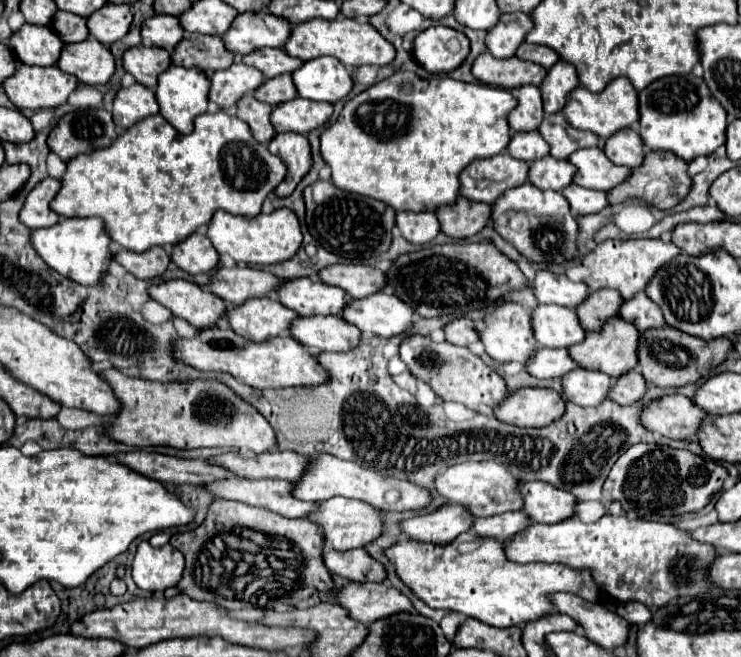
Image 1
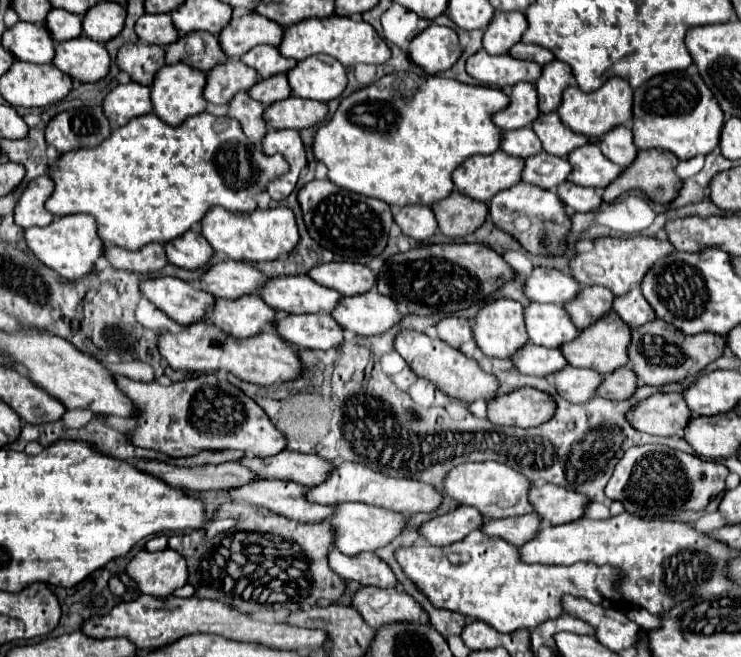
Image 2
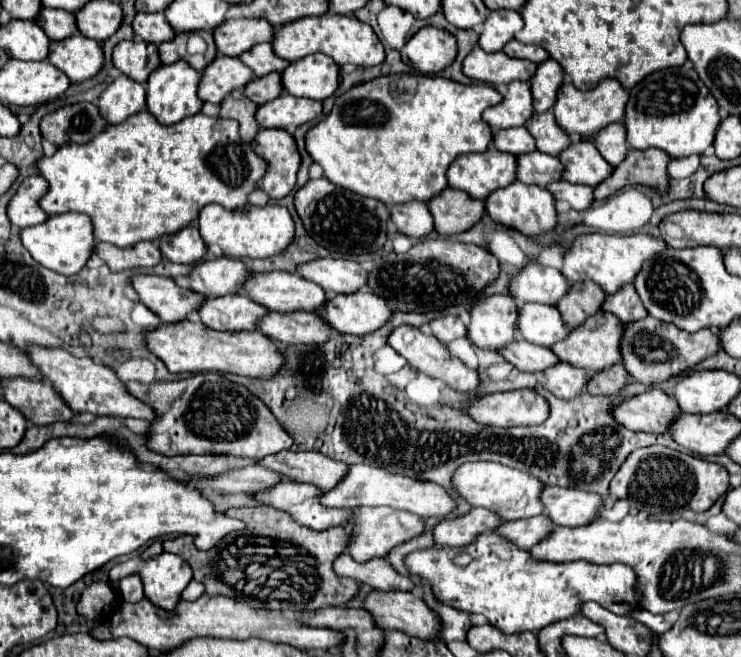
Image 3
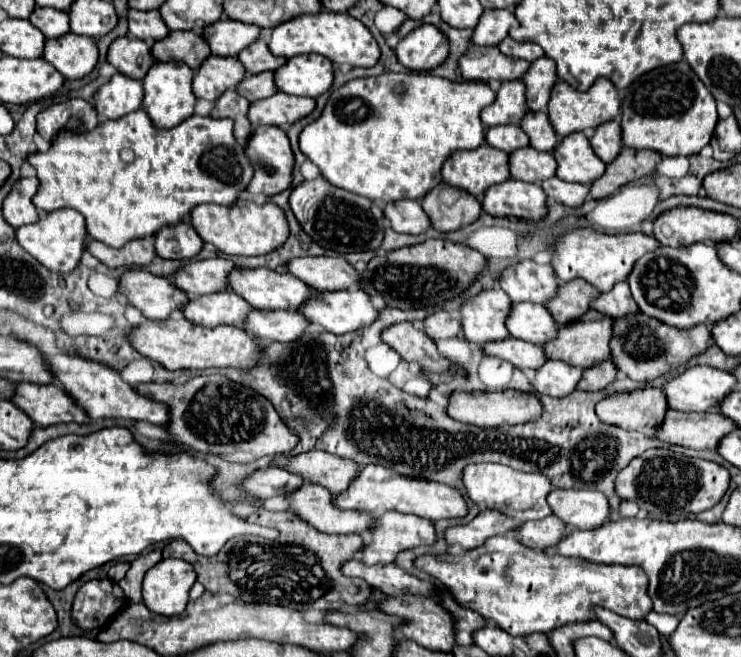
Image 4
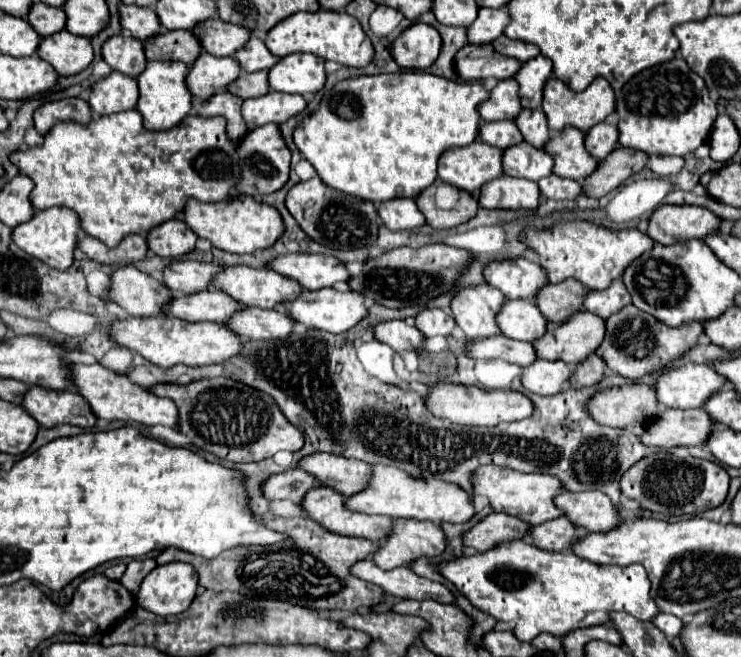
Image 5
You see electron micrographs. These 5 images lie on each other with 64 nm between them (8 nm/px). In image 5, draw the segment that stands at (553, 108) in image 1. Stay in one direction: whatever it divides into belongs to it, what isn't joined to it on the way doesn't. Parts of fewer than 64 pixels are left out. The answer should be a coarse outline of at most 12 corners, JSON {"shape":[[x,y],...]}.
{"shape":[[538,56],[514,76],[524,108],[540,108],[552,62]]}

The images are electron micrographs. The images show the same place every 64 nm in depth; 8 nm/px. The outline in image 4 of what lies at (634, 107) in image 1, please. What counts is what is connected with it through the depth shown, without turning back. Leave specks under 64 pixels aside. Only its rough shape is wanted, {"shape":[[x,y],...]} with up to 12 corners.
{"shape":[[608,78],[586,92],[560,80],[548,114],[564,138],[592,134],[620,114]]}

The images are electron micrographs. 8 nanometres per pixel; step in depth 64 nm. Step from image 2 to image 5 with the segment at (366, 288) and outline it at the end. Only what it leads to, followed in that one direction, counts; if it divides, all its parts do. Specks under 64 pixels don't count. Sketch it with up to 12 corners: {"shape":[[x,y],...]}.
{"shape":[[284,254],[270,268],[306,290],[352,278],[338,258]]}

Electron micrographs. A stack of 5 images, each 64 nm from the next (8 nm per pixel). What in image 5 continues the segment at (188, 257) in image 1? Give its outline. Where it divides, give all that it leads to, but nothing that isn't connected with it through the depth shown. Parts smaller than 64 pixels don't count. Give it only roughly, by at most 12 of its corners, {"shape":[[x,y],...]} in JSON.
{"shape":[[176,218],[150,230],[150,250],[162,258],[192,252],[198,236]]}

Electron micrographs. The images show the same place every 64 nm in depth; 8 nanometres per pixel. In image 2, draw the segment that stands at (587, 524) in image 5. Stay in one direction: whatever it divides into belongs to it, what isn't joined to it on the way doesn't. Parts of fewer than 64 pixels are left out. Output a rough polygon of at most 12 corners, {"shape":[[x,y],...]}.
{"shape":[[534,484],[528,500],[554,526],[578,520],[586,496],[554,484]]}

